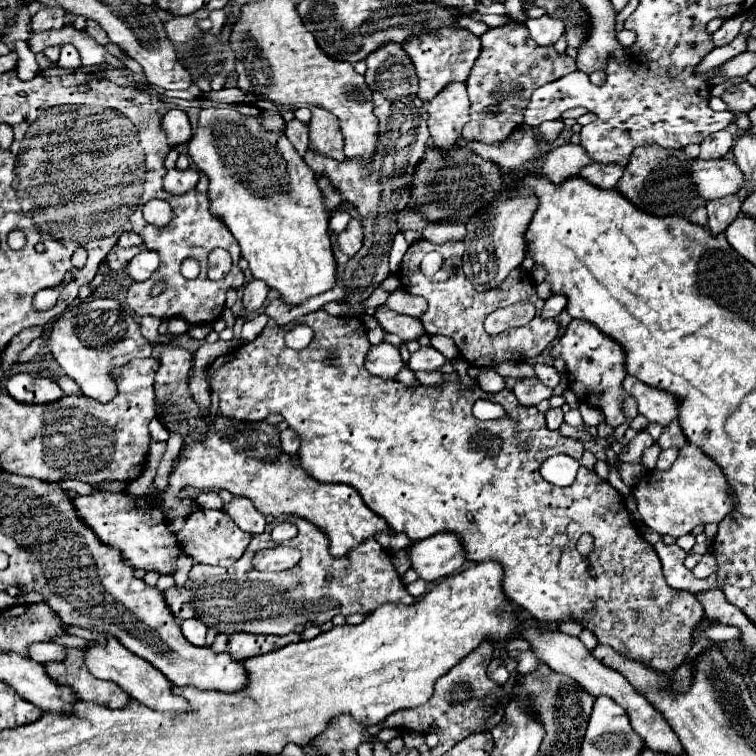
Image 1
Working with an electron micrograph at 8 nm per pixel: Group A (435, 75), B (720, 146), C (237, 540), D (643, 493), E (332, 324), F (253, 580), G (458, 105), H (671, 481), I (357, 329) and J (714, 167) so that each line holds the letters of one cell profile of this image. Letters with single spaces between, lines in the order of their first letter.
A
B
C
D H
E I
F
G
J

